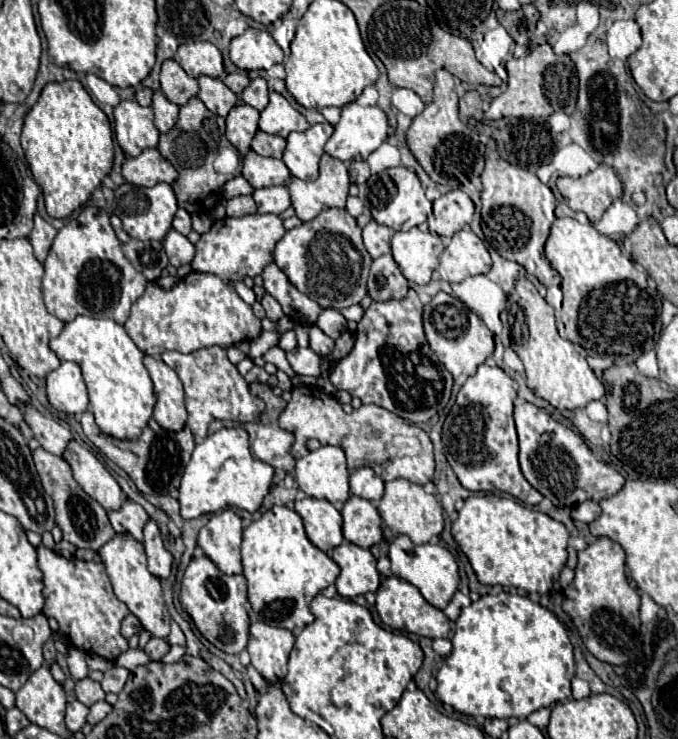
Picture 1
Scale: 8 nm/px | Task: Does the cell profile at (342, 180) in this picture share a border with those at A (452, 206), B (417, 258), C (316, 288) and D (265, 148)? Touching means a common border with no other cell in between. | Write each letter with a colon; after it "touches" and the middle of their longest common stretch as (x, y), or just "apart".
A: apart
B: apart
C: touches (323, 210)
D: apart

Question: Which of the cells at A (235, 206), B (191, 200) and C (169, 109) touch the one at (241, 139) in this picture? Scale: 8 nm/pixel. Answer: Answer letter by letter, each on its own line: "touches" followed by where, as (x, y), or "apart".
A: apart
B: touches (225, 134)
C: apart

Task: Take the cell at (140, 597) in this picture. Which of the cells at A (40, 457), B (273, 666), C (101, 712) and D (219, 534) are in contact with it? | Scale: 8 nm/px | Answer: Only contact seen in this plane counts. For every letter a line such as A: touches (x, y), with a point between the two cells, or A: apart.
A: touches (106, 541)
B: apart
C: apart
D: apart

